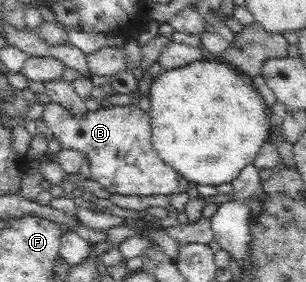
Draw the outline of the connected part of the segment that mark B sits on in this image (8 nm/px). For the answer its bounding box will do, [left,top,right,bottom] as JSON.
[43,102,187,195]

